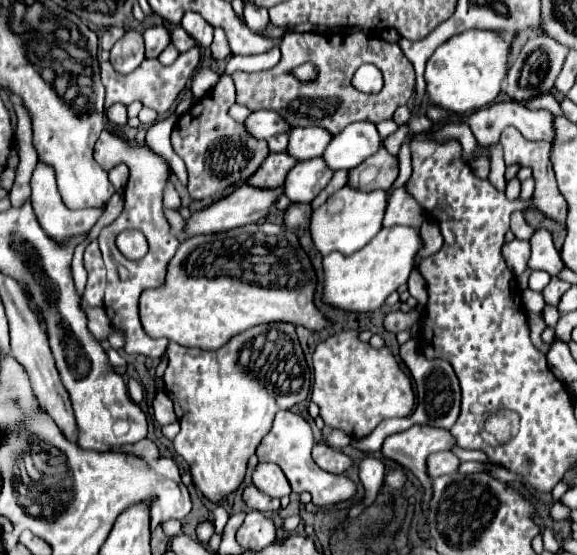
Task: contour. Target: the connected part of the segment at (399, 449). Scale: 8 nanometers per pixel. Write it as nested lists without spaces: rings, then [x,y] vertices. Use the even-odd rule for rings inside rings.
[[[412,425],[406,431],[388,435],[382,443],[380,453],[420,479],[420,483],[426,487],[424,509],[428,509],[428,501],[432,495],[432,479],[426,475],[426,455],[434,451],[448,451],[452,447],[454,439],[450,439],[450,433],[446,429]]]

